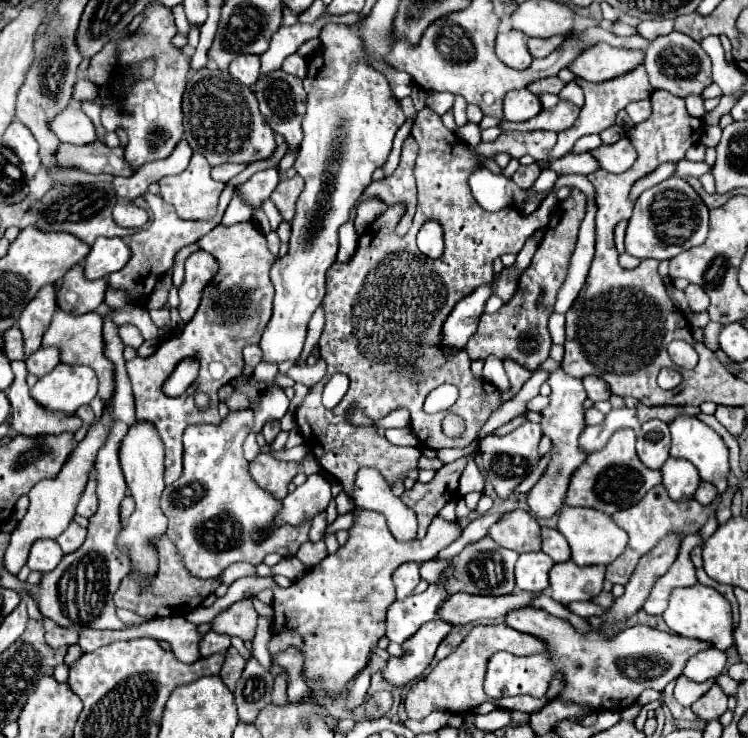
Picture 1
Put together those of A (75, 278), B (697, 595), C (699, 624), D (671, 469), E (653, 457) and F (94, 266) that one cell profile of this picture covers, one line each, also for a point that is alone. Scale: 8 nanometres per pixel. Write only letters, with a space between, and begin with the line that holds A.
A
B C
D
E
F

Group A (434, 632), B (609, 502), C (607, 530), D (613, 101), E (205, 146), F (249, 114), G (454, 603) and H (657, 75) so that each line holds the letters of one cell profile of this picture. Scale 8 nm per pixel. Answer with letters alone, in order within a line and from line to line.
A
B
C
D
E F
G
H

